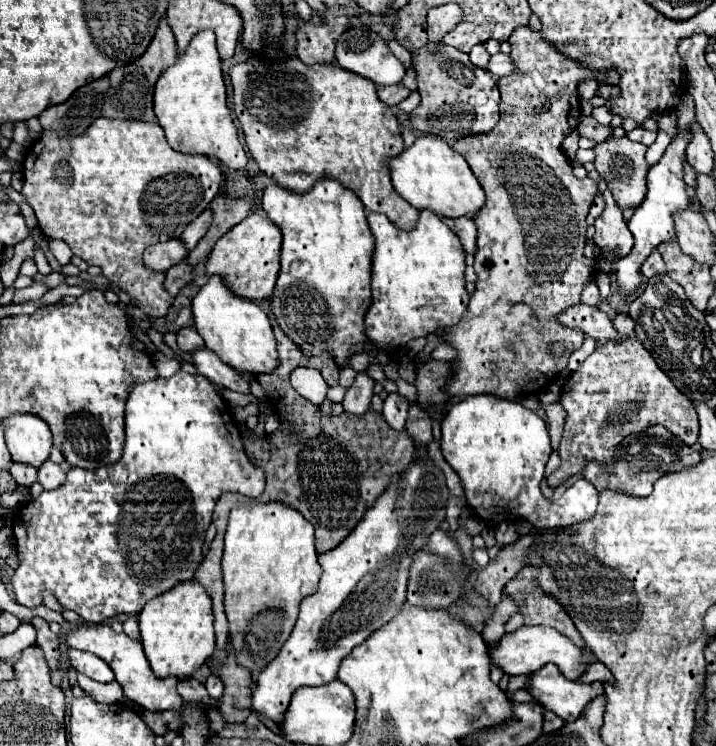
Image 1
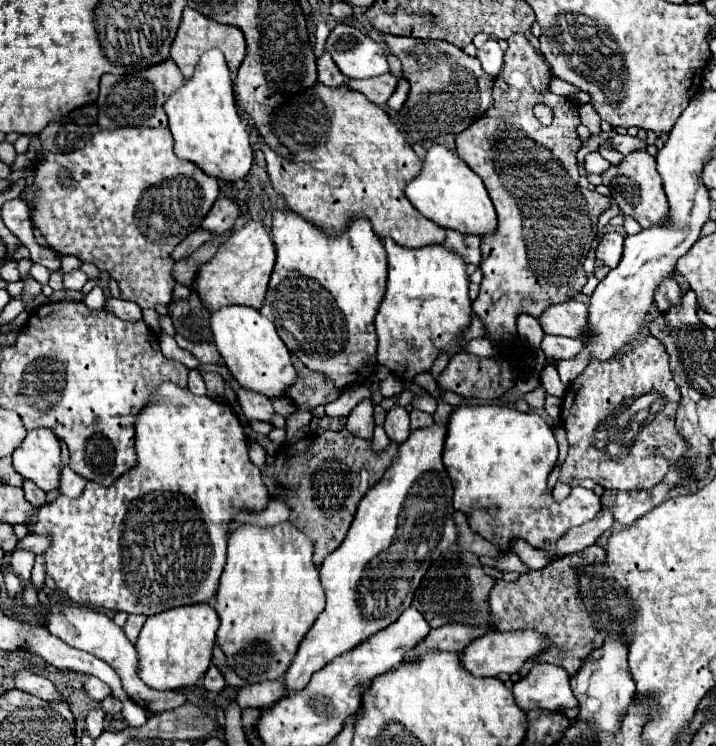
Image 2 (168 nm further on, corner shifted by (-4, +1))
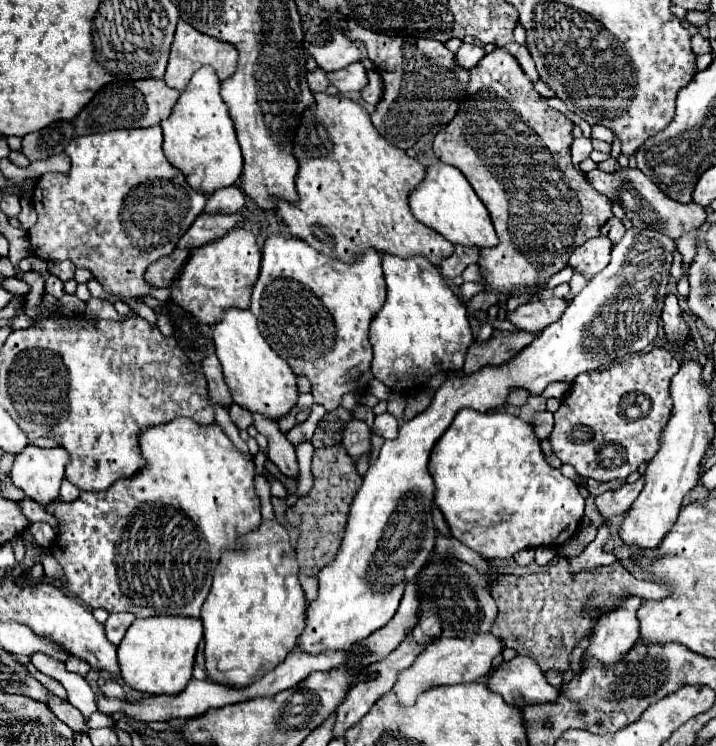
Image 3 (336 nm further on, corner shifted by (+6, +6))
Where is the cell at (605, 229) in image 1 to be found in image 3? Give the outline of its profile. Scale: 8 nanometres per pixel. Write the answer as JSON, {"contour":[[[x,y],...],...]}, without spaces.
{"contour":[[[605,236],[591,238],[589,242],[581,244],[569,258],[569,266],[583,274],[587,280],[591,280],[595,274],[599,274],[609,264],[611,254],[611,240]]]}

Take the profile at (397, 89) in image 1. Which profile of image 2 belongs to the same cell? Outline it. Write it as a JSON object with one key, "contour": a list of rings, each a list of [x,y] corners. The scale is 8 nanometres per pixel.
{"contour":[[[391,73],[387,75],[379,75],[379,77],[371,77],[371,79],[351,79],[347,85],[353,91],[363,93],[369,101],[377,103],[377,105],[385,105],[387,99],[395,93],[399,79],[393,77]]]}

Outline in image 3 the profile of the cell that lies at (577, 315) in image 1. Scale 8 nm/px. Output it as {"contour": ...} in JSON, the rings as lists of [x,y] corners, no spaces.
{"contour":[[[561,298],[533,300],[529,304],[521,304],[513,312],[507,312],[507,320],[519,330],[539,334],[549,324],[557,322],[561,318],[561,314],[565,312],[565,308],[567,308],[567,302]]]}

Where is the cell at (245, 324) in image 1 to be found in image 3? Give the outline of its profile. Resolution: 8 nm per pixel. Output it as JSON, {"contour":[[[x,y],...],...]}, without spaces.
{"contour":[[[225,310],[223,322],[213,326],[213,342],[235,404],[253,414],[265,414],[271,420],[281,420],[293,410],[299,398],[297,376],[259,334],[257,318],[251,310]]]}

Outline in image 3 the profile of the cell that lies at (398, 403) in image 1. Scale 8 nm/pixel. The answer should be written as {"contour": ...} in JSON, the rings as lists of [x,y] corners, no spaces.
{"contour":[[[389,412],[375,416],[375,424],[371,428],[373,434],[379,434],[383,438],[397,438],[397,430],[399,430],[399,420],[393,418]]]}

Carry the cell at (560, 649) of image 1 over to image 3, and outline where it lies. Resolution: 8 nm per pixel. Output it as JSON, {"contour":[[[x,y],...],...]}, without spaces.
{"contour":[[[477,634],[473,638],[437,638],[431,642],[413,662],[413,666],[399,672],[393,692],[399,704],[413,706],[417,696],[433,686],[451,686],[461,682],[477,682],[477,678],[491,672],[491,660],[503,652],[503,646],[493,638],[493,634]]]}

